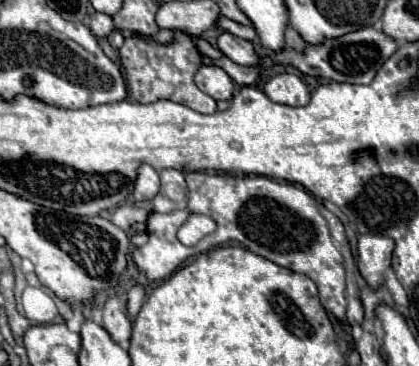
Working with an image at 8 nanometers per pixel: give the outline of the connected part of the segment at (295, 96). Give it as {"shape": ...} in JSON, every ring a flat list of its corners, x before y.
{"shape":[[289,72,277,74,267,80,263,90,277,104,305,106,309,102,309,88,297,74,289,74]]}

